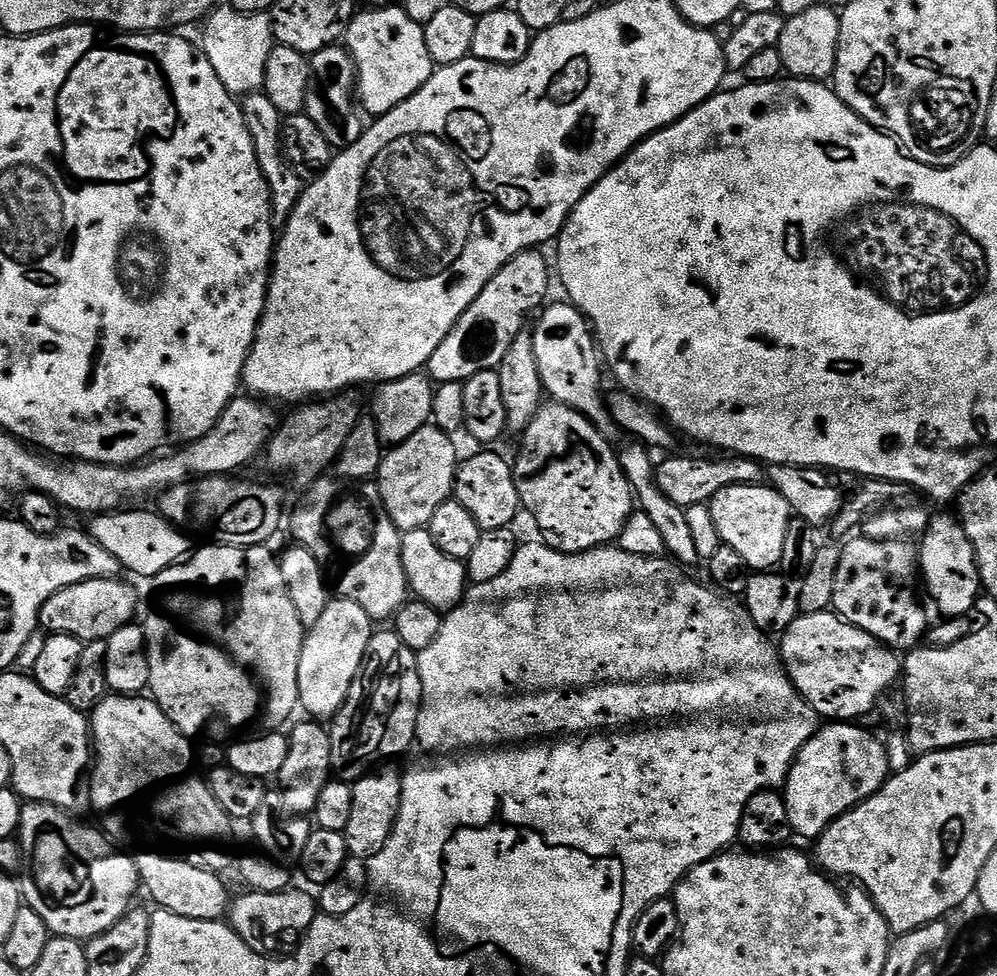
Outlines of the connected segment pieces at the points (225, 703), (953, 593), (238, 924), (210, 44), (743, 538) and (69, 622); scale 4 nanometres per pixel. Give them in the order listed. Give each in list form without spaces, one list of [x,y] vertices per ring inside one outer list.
[[[213,543],[212,548],[204,548],[199,552],[199,550],[193,551],[191,555],[180,561],[179,564],[172,564],[166,570],[162,570],[162,574],[151,577],[150,583],[152,584],[148,588],[148,605],[143,605],[142,616],[144,612],[144,620],[142,619],[142,627],[144,633],[146,634],[146,646],[148,647],[148,661],[150,662],[150,682],[148,683],[148,688],[150,689],[151,699],[156,701],[156,705],[164,711],[164,713],[170,718],[170,722],[175,728],[180,731],[185,737],[193,738],[199,732],[204,732],[207,728],[213,728],[216,732],[224,732],[227,728],[244,728],[247,724],[252,724],[256,719],[259,718],[264,726],[280,726],[283,720],[291,721],[293,719],[292,711],[297,711],[300,695],[298,694],[298,658],[302,658],[302,646],[304,645],[304,637],[306,635],[306,629],[304,628],[302,622],[298,620],[298,613],[291,602],[290,594],[287,592],[286,582],[282,578],[282,570],[280,569],[280,561],[274,555],[272,557],[271,547],[268,546],[257,546],[255,548],[239,548],[238,546],[230,546],[229,544],[217,544]]]
[[[933,513],[918,544],[918,568],[922,582],[937,608],[948,618],[968,613],[981,595],[980,571],[977,568],[973,544],[959,519],[952,513]]]
[[[285,890],[266,894],[265,892],[245,891],[245,896],[240,896],[231,901],[230,911],[226,917],[227,923],[240,935],[242,942],[250,946],[260,956],[280,958],[285,954],[296,951],[304,933],[308,931],[318,915],[318,904],[308,892],[292,892]]]
[[[231,4],[219,5],[207,17],[204,38],[200,41],[202,51],[232,95],[245,96],[263,87],[266,63],[276,42],[273,23],[267,12],[238,11]]]
[[[767,483],[726,486],[726,490],[714,494],[708,509],[714,518],[714,526],[718,526],[720,543],[738,550],[738,554],[746,558],[749,568],[772,570],[779,565],[793,514],[786,498],[782,498],[775,488]]]
[[[98,578],[97,580],[87,580],[81,584],[74,586],[66,586],[66,590],[58,590],[58,594],[54,594],[46,602],[46,606],[42,606],[40,611],[41,629],[45,628],[45,633],[57,636],[58,634],[66,634],[78,638],[82,642],[89,640],[108,640],[110,634],[114,634],[114,630],[120,630],[122,626],[133,623],[134,615],[138,612],[138,604],[136,608],[136,592],[130,585],[124,581],[124,578],[107,580],[106,578]]]

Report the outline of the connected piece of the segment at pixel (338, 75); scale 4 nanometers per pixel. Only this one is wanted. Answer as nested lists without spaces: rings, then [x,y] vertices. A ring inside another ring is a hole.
[[[333,46],[311,53],[310,82],[304,112],[314,122],[314,126],[322,130],[322,138],[326,138],[333,149],[343,150],[362,138],[366,120],[358,103],[356,63],[347,47]]]

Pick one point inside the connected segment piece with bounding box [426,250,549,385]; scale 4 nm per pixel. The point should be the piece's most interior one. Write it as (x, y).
(492, 323)

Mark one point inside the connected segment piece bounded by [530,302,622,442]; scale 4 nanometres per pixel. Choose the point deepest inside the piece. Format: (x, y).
(569, 360)

